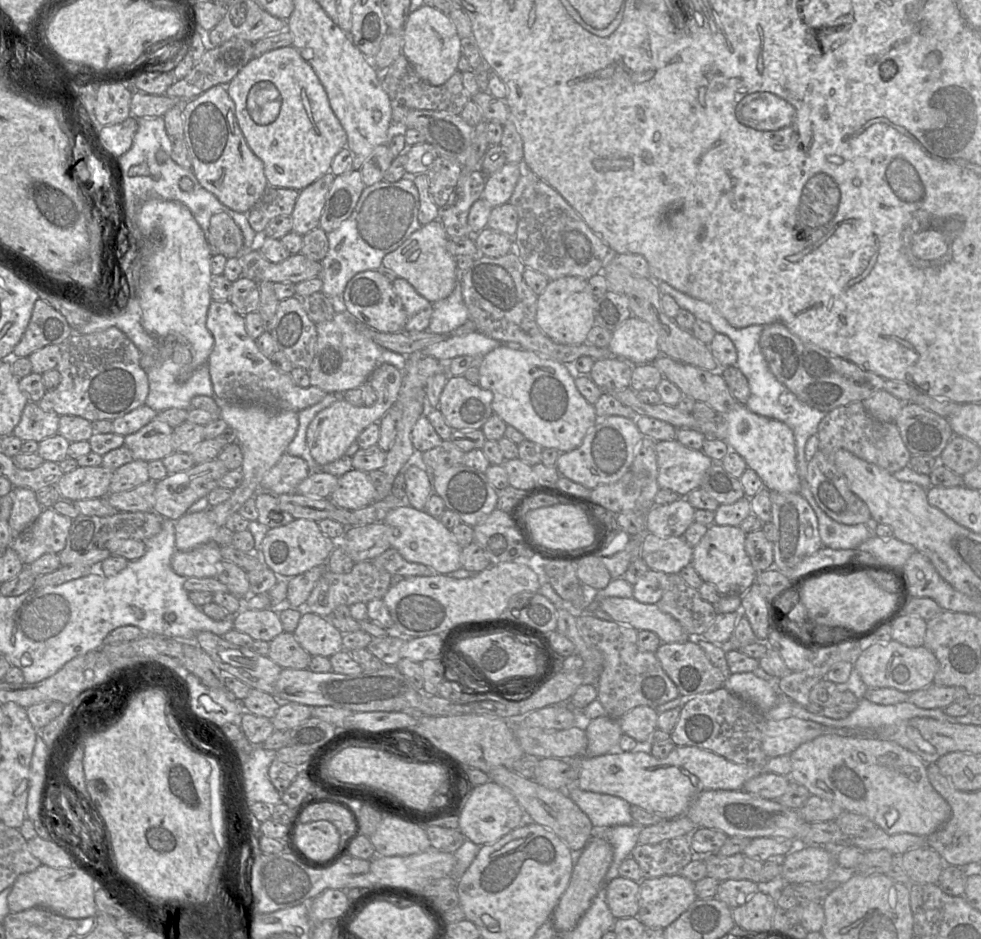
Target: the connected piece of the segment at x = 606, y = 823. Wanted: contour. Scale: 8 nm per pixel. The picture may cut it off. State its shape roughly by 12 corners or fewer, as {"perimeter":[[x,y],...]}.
{"perimeter":[[573,788],[597,830],[634,823],[624,799]]}

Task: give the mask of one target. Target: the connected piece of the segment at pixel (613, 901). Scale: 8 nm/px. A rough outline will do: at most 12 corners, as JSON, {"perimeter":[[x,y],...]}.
{"perimeter":[[621,876],[606,885],[616,919],[637,915],[639,882]]}

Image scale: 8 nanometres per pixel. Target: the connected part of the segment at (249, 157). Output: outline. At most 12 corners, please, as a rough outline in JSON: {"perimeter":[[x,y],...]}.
{"perimeter":[[215,85],[182,106],[192,171],[248,213],[268,187]]}

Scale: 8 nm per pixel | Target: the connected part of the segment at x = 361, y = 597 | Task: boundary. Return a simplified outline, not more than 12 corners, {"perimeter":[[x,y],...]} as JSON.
{"perimeter":[[371,561],[348,573],[325,568],[304,609],[328,617],[339,605],[382,599],[389,572]]}

